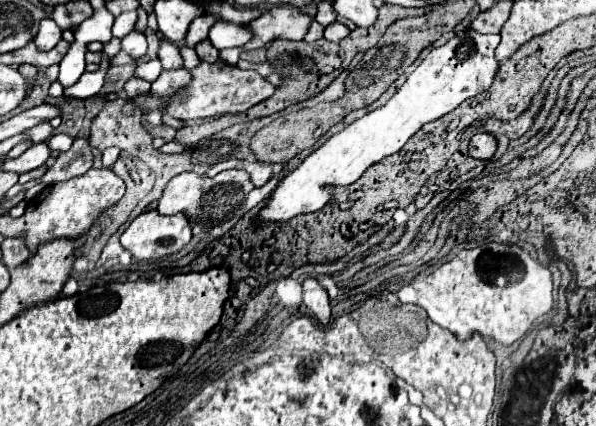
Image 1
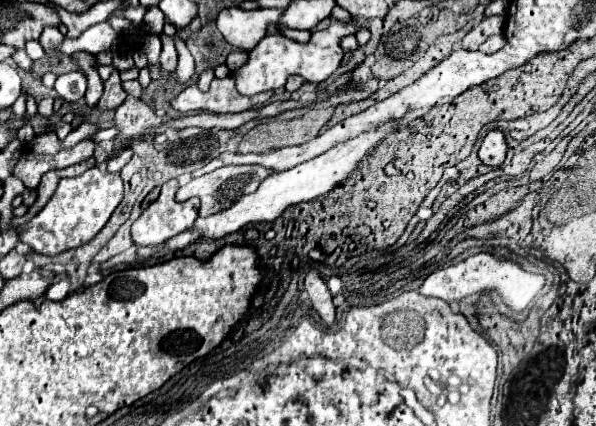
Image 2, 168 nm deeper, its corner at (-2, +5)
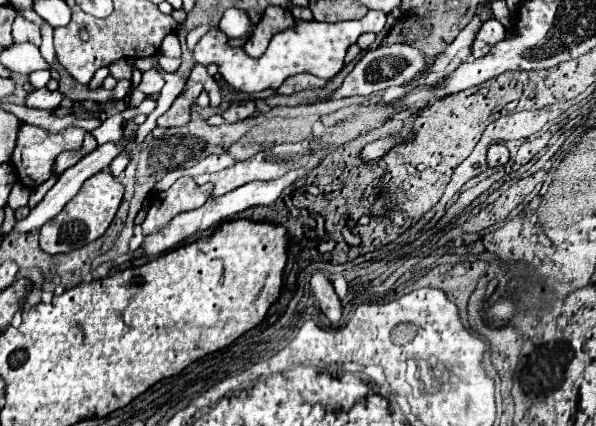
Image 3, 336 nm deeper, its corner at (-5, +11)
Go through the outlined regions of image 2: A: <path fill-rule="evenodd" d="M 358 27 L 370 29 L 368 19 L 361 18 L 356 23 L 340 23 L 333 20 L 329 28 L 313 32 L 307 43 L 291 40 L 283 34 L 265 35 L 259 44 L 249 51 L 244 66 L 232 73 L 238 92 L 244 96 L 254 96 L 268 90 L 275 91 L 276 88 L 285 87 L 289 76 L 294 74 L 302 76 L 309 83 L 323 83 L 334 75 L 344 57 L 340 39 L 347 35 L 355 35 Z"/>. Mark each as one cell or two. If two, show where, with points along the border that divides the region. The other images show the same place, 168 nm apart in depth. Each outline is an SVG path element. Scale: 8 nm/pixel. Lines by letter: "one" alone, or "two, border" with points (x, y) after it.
A: one

